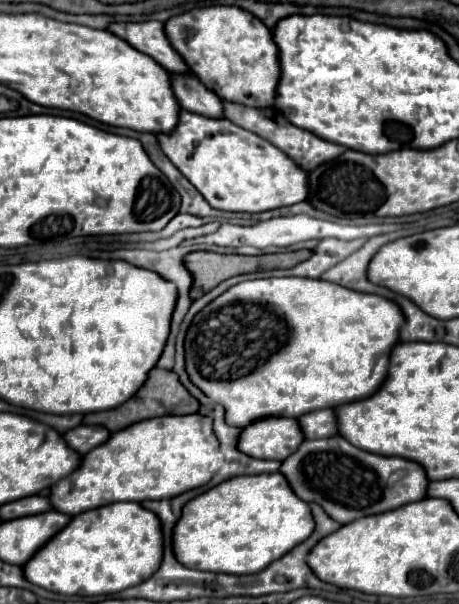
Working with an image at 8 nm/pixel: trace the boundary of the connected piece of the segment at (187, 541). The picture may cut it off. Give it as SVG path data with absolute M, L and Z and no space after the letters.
M281 473L231 477L185 503L173 527L173 553L181 565L189 565L191 569L249 575L289 553L313 529L315 521L307 503L291 491Z

